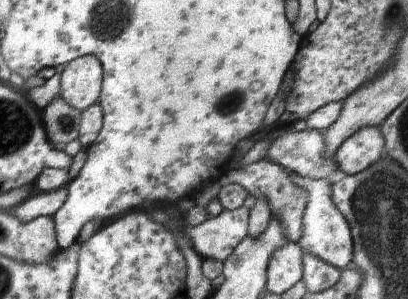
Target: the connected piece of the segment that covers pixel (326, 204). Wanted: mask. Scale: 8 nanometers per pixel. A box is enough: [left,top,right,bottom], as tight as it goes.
[291,174,353,270]

